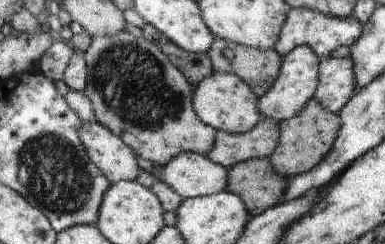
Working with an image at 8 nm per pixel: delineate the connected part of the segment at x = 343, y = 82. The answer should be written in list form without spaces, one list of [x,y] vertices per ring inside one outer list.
[[[322,58],[314,100],[324,105],[326,111],[339,113],[356,91],[354,63],[346,58]]]

